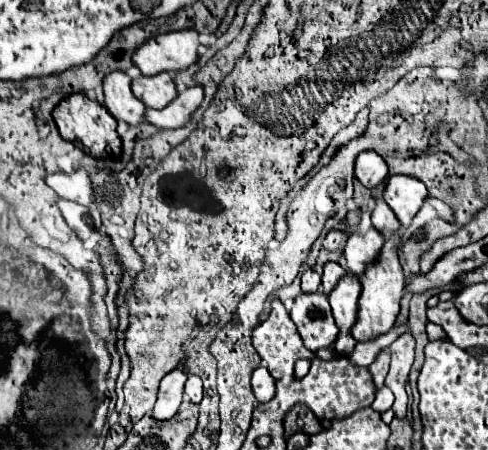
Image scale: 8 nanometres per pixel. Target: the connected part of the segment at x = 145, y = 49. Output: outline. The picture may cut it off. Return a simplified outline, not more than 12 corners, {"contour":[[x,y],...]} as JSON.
{"contour":[[195,29],[163,33],[141,45],[143,75],[185,71],[199,59]]}

